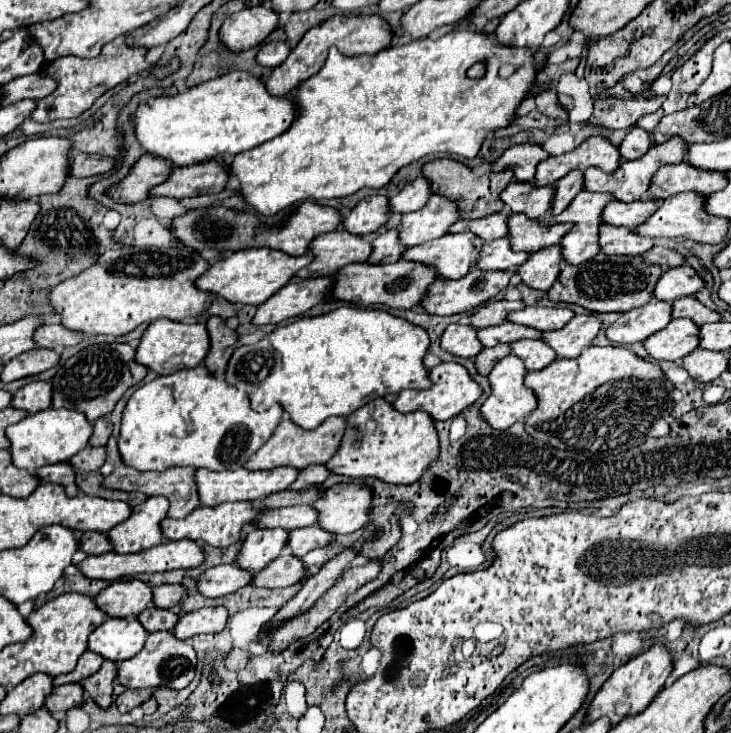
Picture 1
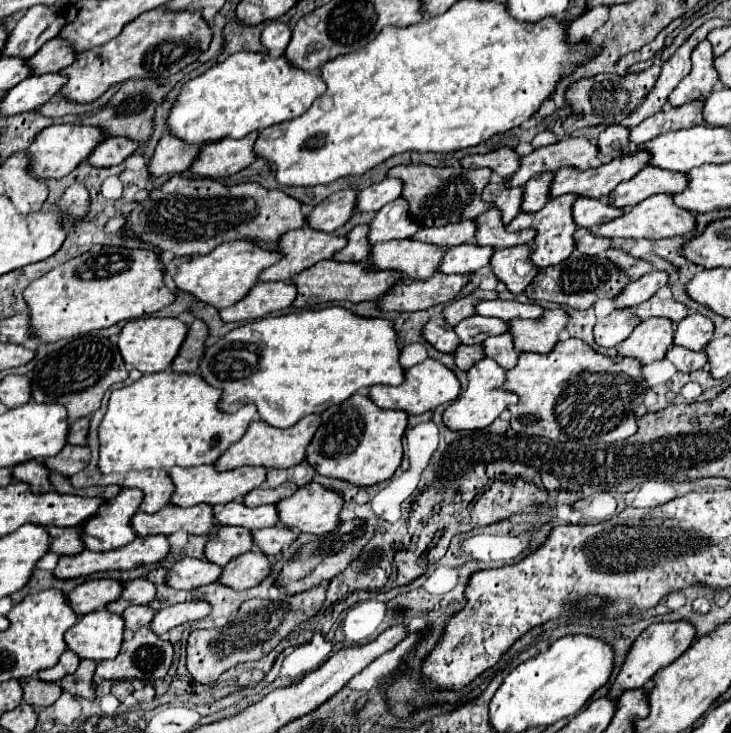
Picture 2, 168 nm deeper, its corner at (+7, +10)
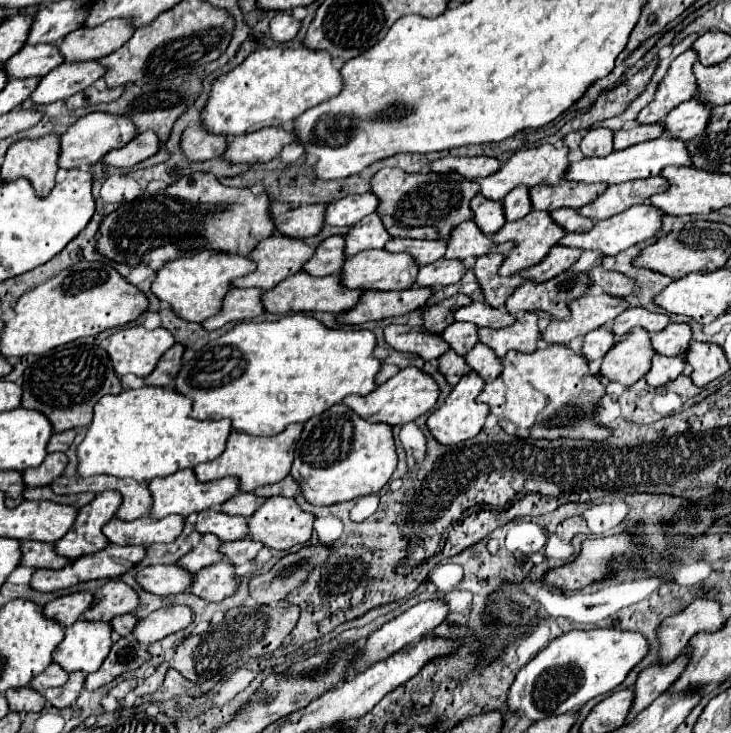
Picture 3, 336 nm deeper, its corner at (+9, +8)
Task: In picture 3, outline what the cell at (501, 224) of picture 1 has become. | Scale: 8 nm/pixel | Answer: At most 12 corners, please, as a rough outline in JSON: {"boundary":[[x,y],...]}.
{"boundary":[[391,239],[385,249],[411,253],[419,265],[445,255],[445,239]]}

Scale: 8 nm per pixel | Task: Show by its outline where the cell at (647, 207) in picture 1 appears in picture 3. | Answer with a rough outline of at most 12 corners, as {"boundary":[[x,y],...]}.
{"boundary":[[569,207],[551,211],[555,223],[567,231],[583,233],[593,227],[589,217]]}

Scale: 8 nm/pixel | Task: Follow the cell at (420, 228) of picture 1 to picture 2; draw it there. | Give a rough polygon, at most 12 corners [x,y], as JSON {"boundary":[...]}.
{"boundary":[[399,197],[369,223],[369,245],[409,239],[417,225]]}

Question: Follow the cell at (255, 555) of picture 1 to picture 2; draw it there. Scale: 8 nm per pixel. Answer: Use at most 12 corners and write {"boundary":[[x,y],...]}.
{"boundary":[[219,527],[205,559],[223,567],[251,549],[247,529]]}

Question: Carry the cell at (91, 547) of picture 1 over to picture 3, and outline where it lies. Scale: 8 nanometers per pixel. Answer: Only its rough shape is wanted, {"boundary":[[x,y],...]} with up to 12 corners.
{"boundary":[[23,541],[23,565],[61,569],[69,563],[51,543]]}

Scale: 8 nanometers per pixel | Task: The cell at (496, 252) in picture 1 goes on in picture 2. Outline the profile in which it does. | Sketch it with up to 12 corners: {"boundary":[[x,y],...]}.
{"boundary":[[449,249],[437,271],[467,275],[489,265],[493,249]]}

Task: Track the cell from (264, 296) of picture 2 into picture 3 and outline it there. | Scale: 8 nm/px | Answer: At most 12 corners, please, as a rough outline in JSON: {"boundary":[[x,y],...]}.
{"boundary":[[261,289],[225,295],[221,311],[201,325],[213,331],[225,323],[265,313]]}

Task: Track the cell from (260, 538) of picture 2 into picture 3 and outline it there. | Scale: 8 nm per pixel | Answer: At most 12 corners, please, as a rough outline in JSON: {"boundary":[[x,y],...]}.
{"boundary":[[255,539],[223,543],[221,553],[233,563],[243,565],[257,557],[263,543]]}

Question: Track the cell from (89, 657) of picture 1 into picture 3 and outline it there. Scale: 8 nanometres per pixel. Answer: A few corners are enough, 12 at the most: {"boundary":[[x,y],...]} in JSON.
{"boundary":[[57,663],[33,677],[29,685],[39,693],[67,683],[69,673]]}

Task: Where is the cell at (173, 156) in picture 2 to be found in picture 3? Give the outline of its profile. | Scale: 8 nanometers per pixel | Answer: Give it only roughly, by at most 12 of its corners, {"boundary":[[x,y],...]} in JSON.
{"boundary":[[197,127],[183,131],[179,147],[191,163],[221,157],[225,137]]}

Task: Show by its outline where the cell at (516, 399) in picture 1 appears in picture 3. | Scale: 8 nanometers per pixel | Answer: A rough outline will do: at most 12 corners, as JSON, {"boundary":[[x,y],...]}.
{"boundary":[[463,375],[427,427],[443,445],[483,429],[489,407],[477,401],[485,381]]}

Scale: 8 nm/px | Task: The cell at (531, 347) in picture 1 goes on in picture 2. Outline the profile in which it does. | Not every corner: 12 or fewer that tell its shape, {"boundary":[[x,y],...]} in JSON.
{"boundary":[[509,333],[487,337],[485,357],[503,369],[515,367],[519,353]]}

